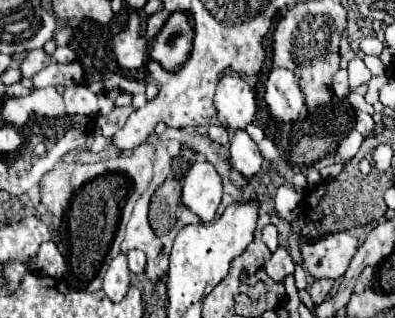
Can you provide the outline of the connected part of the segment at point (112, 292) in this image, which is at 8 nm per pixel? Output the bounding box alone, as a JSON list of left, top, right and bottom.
[104,254,130,302]

